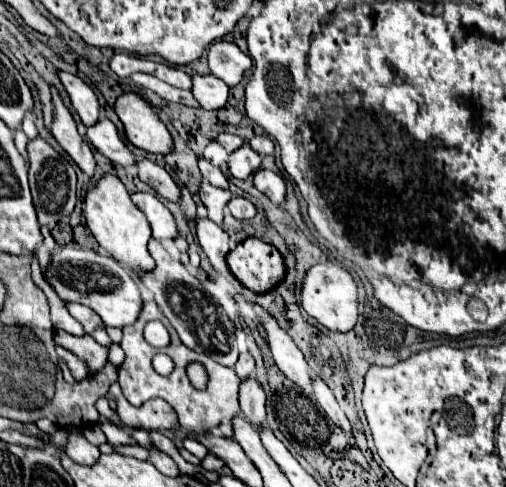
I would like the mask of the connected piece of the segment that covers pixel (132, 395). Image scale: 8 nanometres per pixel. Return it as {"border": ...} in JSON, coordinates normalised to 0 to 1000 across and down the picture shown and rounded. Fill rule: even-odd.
{"border":[[[283,593],[283,598],[279,598],[279,610],[283,610],[283,634],[279,634],[267,667],[251,667],[251,671],[239,676],[239,680],[243,680],[239,713],[243,713],[243,721],[247,721],[247,745],[243,745],[239,758],[235,758],[235,778],[231,778],[231,782],[235,782],[235,791],[239,791],[239,799],[243,799],[243,811],[251,815],[251,823],[255,823],[259,832],[275,836],[279,828],[287,828],[287,823],[294,823],[294,819],[302,819],[302,815],[318,815],[322,823],[330,823],[330,828],[350,844],[350,852],[354,852],[354,885],[350,885],[350,893],[358,893],[358,897],[401,893],[401,889],[409,889],[413,881],[429,877],[441,860],[457,860],[460,852],[468,852],[468,848],[472,848],[472,823],[468,823],[468,815],[472,815],[472,774],[464,770],[464,762],[453,758],[453,754],[429,749],[425,741],[417,741],[417,733],[409,733],[409,729],[401,729],[401,725],[385,725],[385,721],[370,717],[370,713],[354,700],[350,684],[346,684],[346,676],[338,671],[338,663],[330,659],[330,651],[322,651],[322,643],[318,643],[314,630],[306,626],[306,618],[298,618],[298,602],[291,602],[291,598]],[[298,655],[314,655],[314,659],[330,671],[330,680],[334,680],[334,688],[338,688],[338,704],[334,704],[330,713],[322,713],[322,717],[298,713],[298,708],[287,700],[287,692],[283,692],[283,671],[287,671],[287,663],[298,659]],[[310,725],[326,725],[326,729],[334,729],[334,733],[342,737],[346,758],[342,758],[338,770],[322,774],[322,770],[314,770],[314,766],[302,758],[298,737],[302,737],[302,729],[310,729]],[[381,741],[401,745],[401,754],[405,754],[405,762],[409,762],[413,782],[409,782],[409,795],[405,795],[401,803],[385,799],[385,795],[377,791],[370,766],[366,766],[370,749],[381,745]]]}

